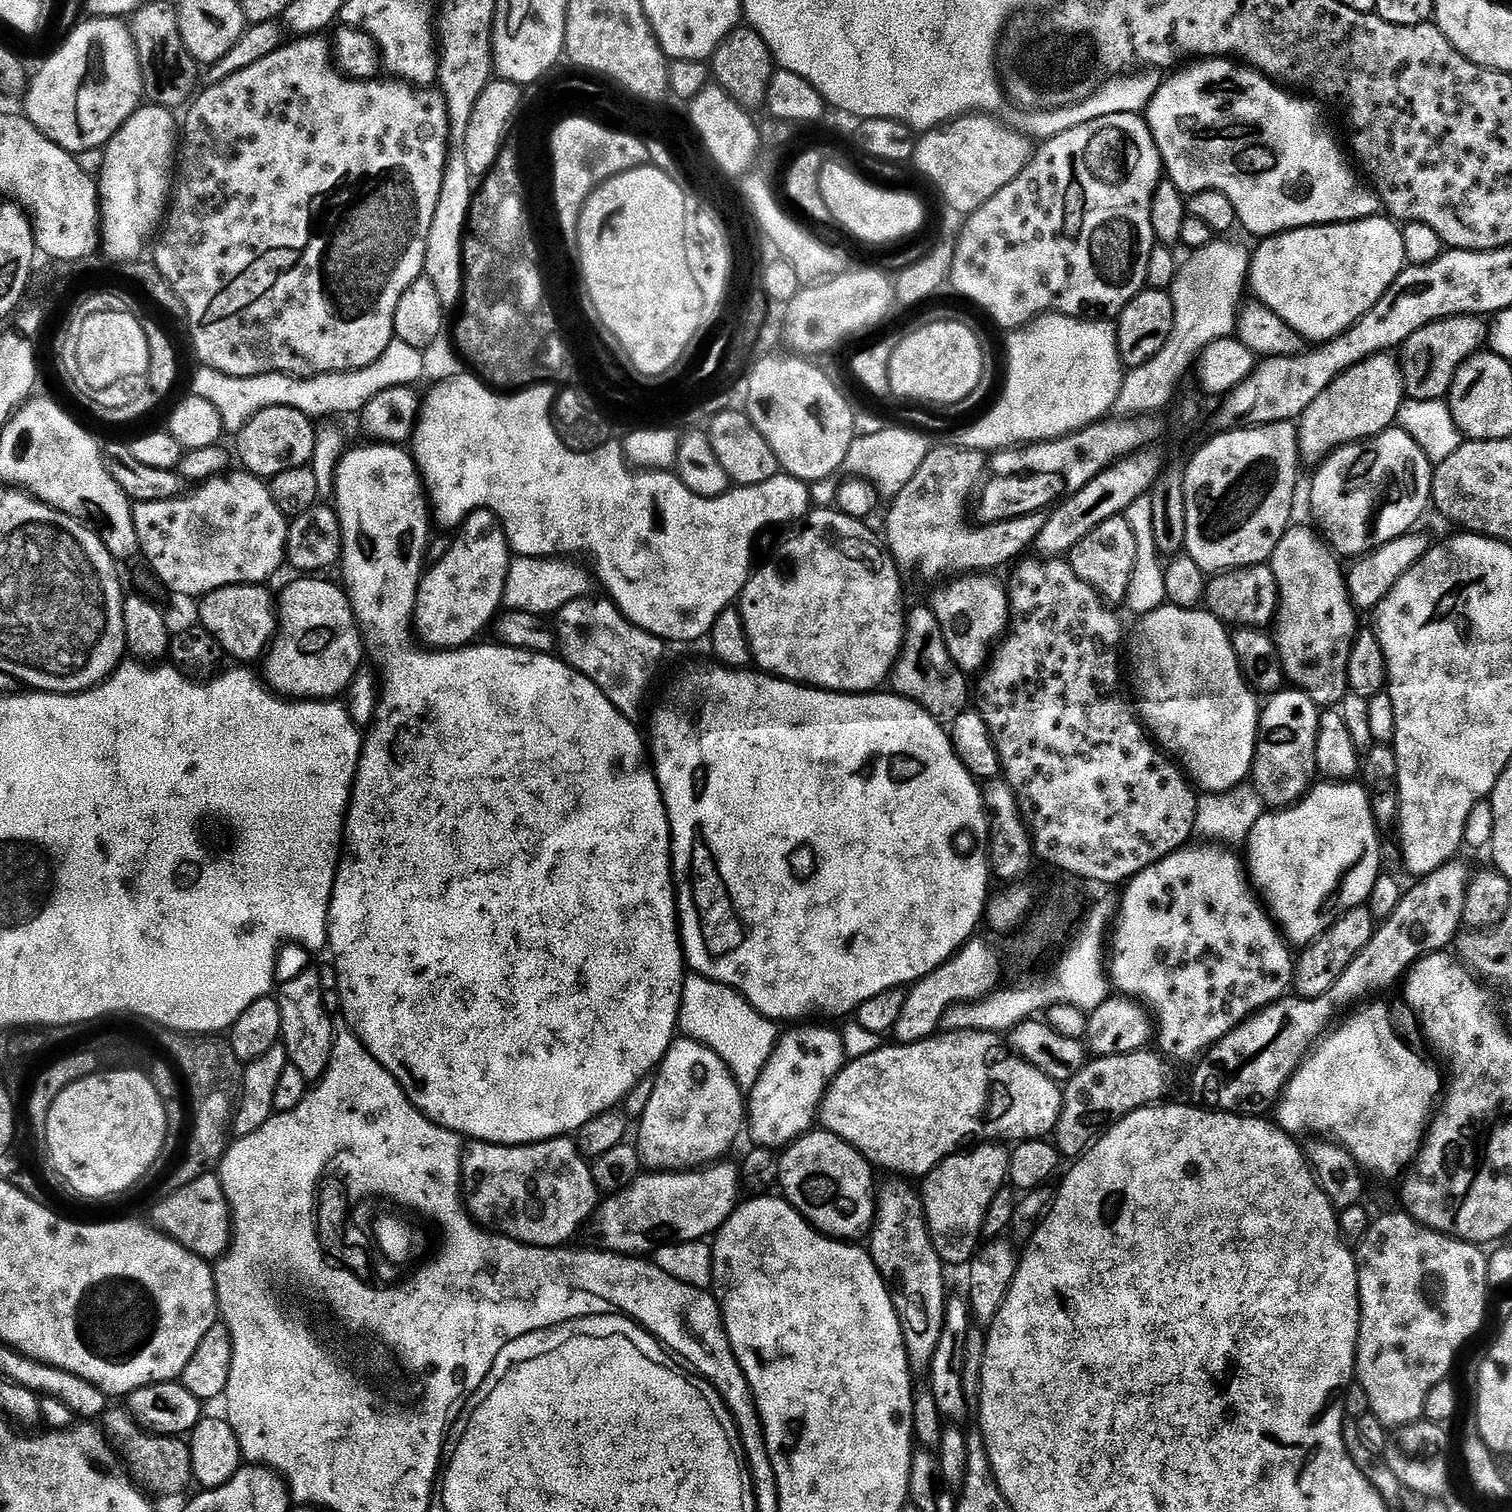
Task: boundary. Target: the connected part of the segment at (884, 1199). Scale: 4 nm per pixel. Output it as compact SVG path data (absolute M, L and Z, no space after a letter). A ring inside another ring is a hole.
M892 1178L889 1184L880 1184L876 1201L876 1219L870 1233L870 1251L874 1266L882 1274L892 1293L894 1310L902 1326L902 1338L906 1346L908 1360L928 1360L934 1362L934 1350L938 1350L938 1338L942 1338L944 1325L944 1306L948 1303L949 1293L944 1293L944 1271L946 1265L940 1259L938 1250L932 1241L932 1231L928 1228L928 1219L924 1213L924 1198L919 1191L911 1188L904 1178Z

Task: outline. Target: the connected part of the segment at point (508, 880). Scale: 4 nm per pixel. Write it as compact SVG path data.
M364 442L361 448L349 447L337 463L334 509L340 521L338 568L344 571L342 587L348 593L356 623L362 629L367 655L376 659L375 667L382 681L378 688L376 717L372 719L372 726L367 729L364 736L364 749L360 752L356 781L352 783L352 803L348 805L348 817L344 819L344 843L340 854L340 865L336 868L336 881L328 911L328 948L336 959L336 984L340 987L340 1004L344 1007L345 1018L348 1019L345 1020L347 1027L355 1032L356 1037L366 1046L368 1053L404 1087L404 1093L410 1097L413 1106L419 1112L429 1116L435 1124L441 1124L443 1128L448 1128L452 1132L459 1132L461 1137L485 1144L536 1144L539 1140L552 1140L556 1136L579 1133L580 1128L586 1126L586 1122L590 1122L590 1118L603 1112L613 1111L641 1078L659 1068L661 1060L668 1053L668 1047L678 1036L680 999L686 975L686 961L678 923L678 897L672 875L672 831L668 821L668 811L660 793L660 784L650 763L650 752L646 747L645 737L644 740L640 737L639 730L635 728L637 725L627 720L612 705L610 698L606 698L606 694L602 694L602 690L594 686L594 682L590 682L590 678L574 671L569 664L565 664L563 659L555 655L505 648L499 642L492 642L489 648L473 647L471 650L468 648L425 650L414 643L416 590L420 586L422 573L426 568L424 556L429 555L430 537L434 532L432 531L434 516L430 511L428 493L424 490L424 479L420 477L420 469L417 468L412 453L407 447L379 442Z

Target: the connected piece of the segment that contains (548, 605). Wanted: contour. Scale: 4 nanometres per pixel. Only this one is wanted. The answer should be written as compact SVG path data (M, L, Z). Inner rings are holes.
M516 556L508 566L503 607L513 612L551 617L559 608L566 606L566 602L574 602L574 598L587 596L593 591L594 580L589 573L588 576L568 558Z

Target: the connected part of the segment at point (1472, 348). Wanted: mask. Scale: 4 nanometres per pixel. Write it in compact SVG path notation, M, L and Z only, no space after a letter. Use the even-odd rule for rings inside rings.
M1462 315L1436 320L1410 334L1402 345L1404 391L1409 400L1444 400L1458 370L1485 347L1489 325L1479 315Z

